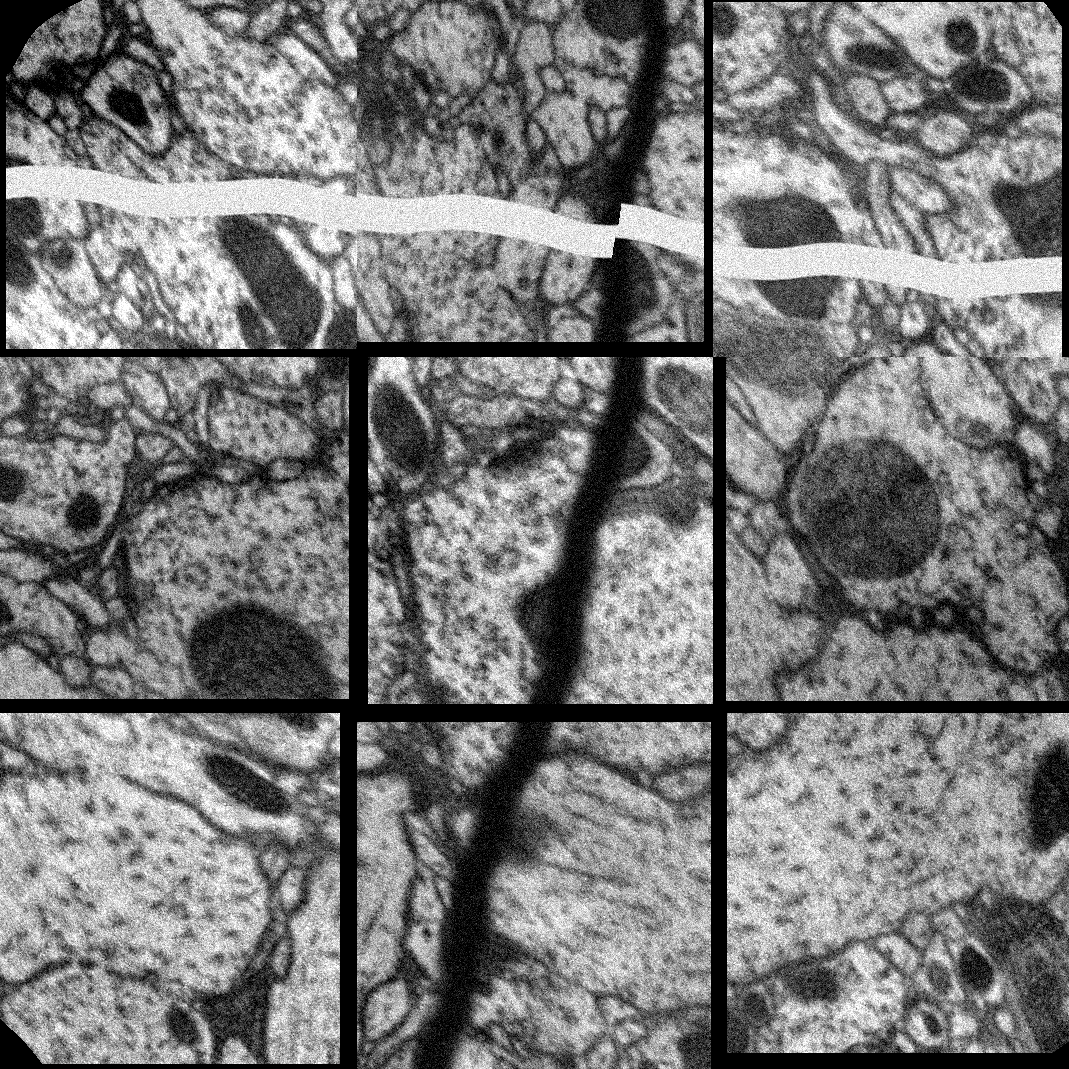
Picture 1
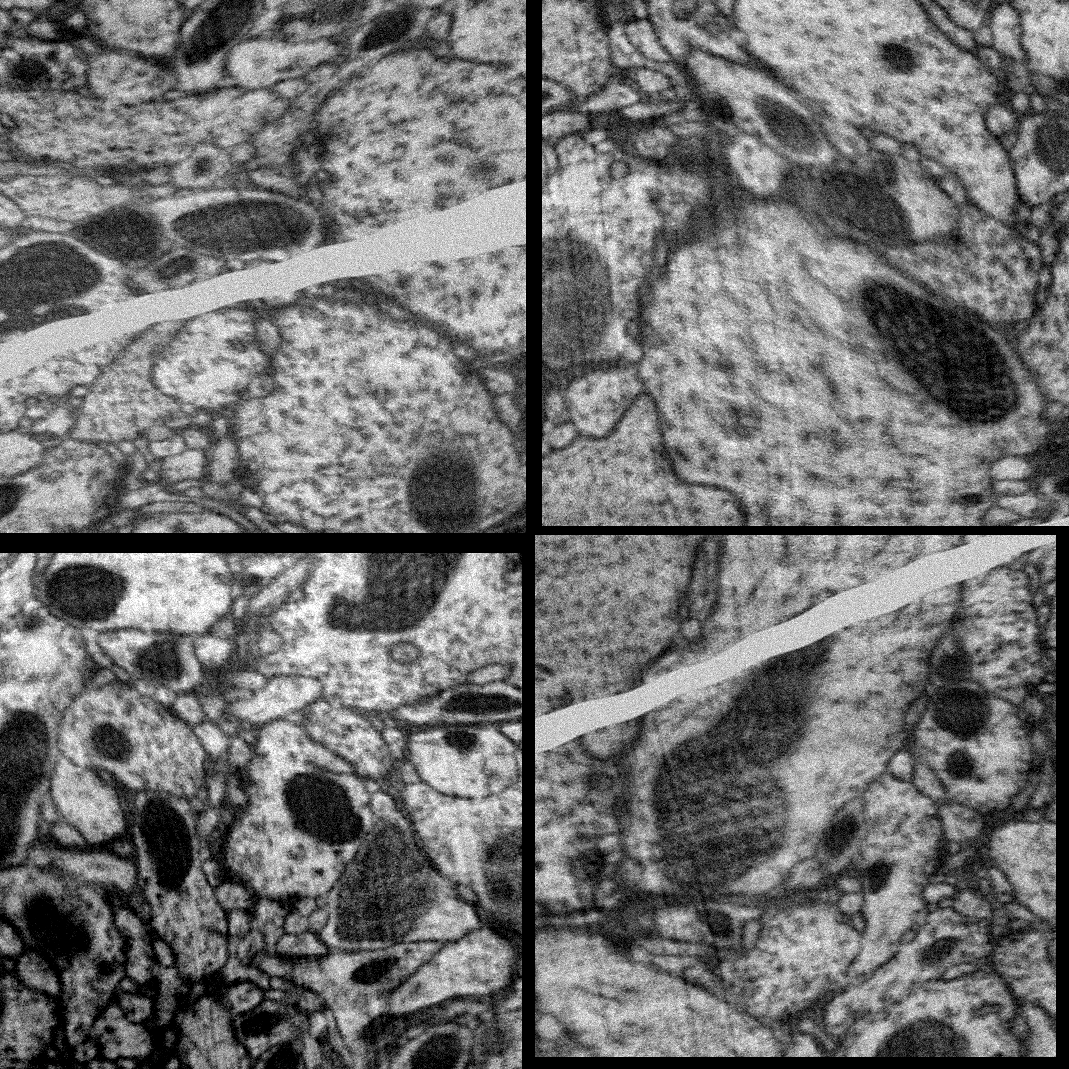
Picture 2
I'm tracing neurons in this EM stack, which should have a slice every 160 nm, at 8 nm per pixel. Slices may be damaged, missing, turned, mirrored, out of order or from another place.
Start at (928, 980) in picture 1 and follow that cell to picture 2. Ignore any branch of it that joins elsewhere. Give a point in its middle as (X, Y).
(1031, 507)

